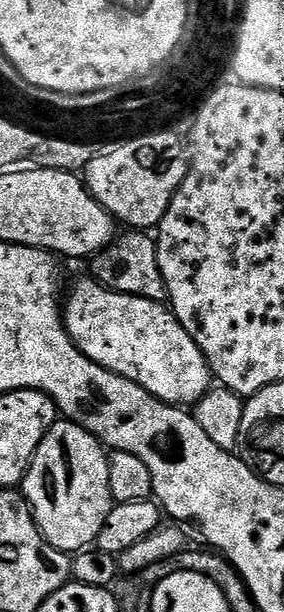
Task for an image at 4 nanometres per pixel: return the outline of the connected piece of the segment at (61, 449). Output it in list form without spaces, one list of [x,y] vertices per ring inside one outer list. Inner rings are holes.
[[[57,420],[41,440],[23,478],[21,493],[31,505],[43,539],[64,552],[94,547],[113,505],[111,460],[102,441],[76,422]]]

